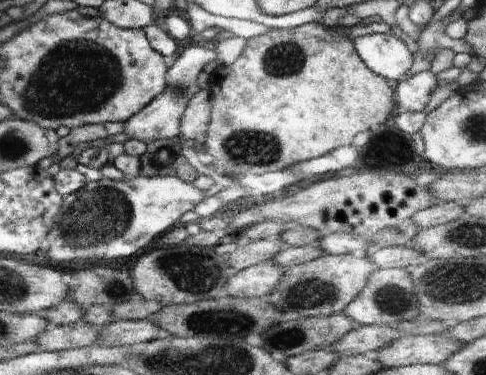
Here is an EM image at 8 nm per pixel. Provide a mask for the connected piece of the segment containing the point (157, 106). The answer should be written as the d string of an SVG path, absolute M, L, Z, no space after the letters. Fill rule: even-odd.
M205 47L186 48L183 53L172 60L167 72L166 89L157 95L147 107L133 115L125 124L127 134L133 136L138 141L151 142L160 141L162 139L180 138L180 122L188 105L189 99L200 89L197 82L199 72L210 64L212 61L217 63L218 52L216 50L205 50Z

